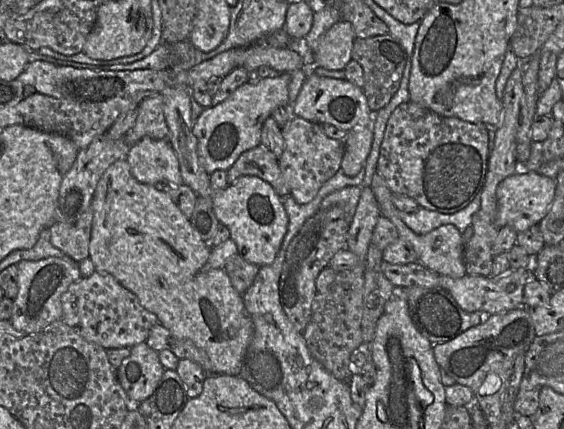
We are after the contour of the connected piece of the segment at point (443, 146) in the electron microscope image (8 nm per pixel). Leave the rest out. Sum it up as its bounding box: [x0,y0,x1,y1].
[377,100,489,214]

